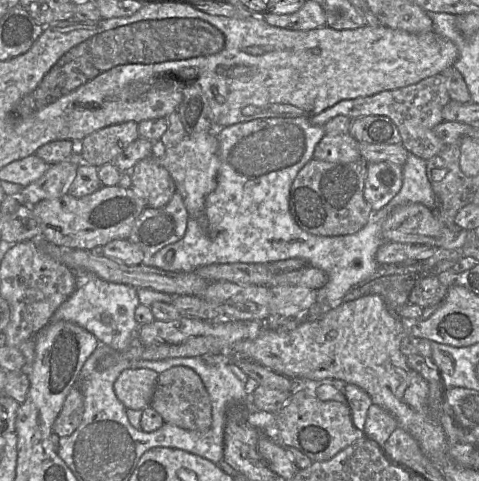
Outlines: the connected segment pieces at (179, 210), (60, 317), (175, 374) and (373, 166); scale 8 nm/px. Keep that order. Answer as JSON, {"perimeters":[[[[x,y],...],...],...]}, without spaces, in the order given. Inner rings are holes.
{"perimeters":[[[[176,191],[171,200],[161,208],[146,207],[135,220],[129,240],[140,247],[145,258],[151,258],[163,247],[182,239],[187,230],[189,213],[182,196]]],[[[78,271],[75,275],[75,291],[57,308],[50,322],[73,322],[95,335],[100,343],[116,351],[128,350],[137,343],[137,331],[140,326],[135,319],[135,310],[140,304],[137,288],[105,281],[88,271]],[[104,316],[110,317],[110,323],[103,322]]],[[[183,365],[171,367],[159,374],[150,407],[162,416],[164,423],[170,423],[186,430],[206,432],[212,425],[212,404],[209,393],[199,374]]],[[[387,161],[368,163],[364,198],[373,211],[378,211],[397,195],[402,184],[402,166]]]]}

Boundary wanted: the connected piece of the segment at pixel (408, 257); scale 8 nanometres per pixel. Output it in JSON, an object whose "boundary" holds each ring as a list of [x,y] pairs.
{"boundary":[[[385,242],[378,248],[375,258],[379,264],[414,264],[431,257],[437,248],[431,245]]]}

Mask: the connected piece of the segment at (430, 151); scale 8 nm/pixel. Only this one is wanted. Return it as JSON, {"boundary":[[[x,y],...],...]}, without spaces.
{"boundary":[[[442,73],[425,78],[402,88],[379,92],[372,96],[342,100],[332,107],[309,117],[311,124],[324,126],[332,118],[343,115],[350,119],[364,116],[387,116],[398,128],[402,145],[415,156],[429,160],[441,152],[446,144],[433,132],[436,125],[443,122],[442,109],[451,100]]]}

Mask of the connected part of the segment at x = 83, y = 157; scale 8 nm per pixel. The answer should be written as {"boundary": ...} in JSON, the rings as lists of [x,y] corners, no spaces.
{"boundary":[[[134,121],[110,125],[89,134],[77,143],[76,154],[83,163],[100,167],[111,163],[139,137],[138,123]]]}

